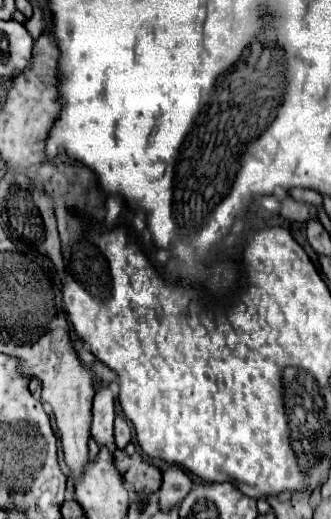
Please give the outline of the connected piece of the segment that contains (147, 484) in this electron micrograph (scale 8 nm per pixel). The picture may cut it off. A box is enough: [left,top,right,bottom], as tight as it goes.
[124,455,162,493]

